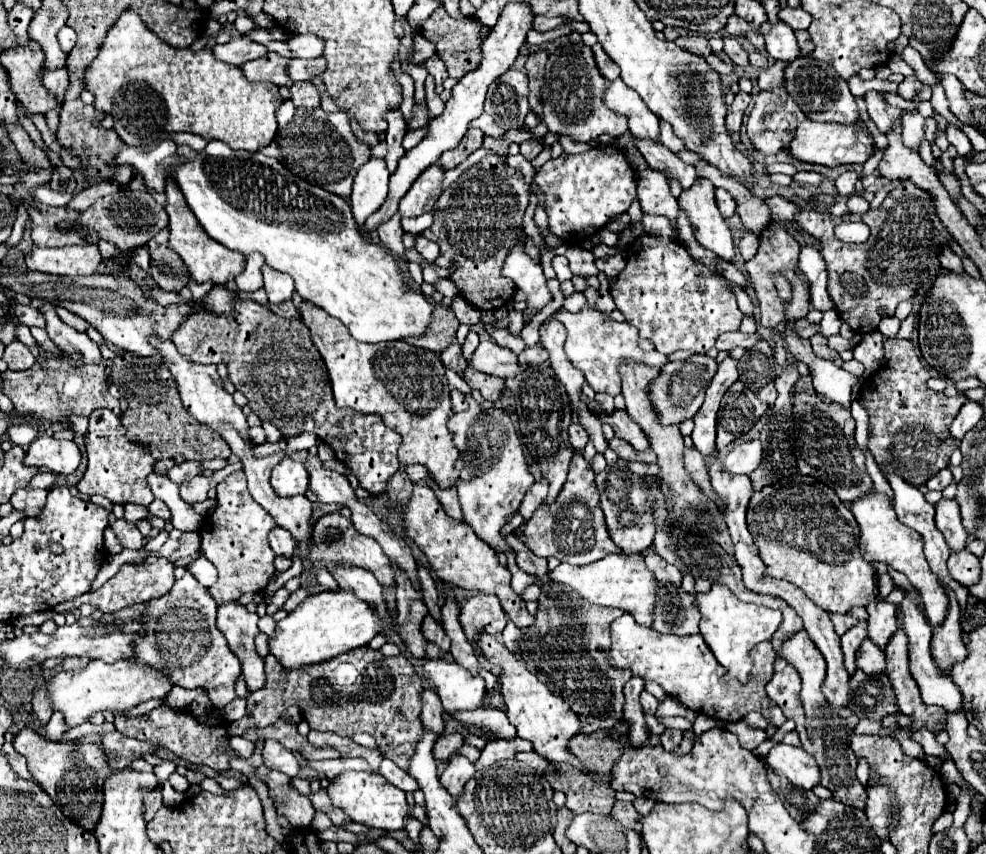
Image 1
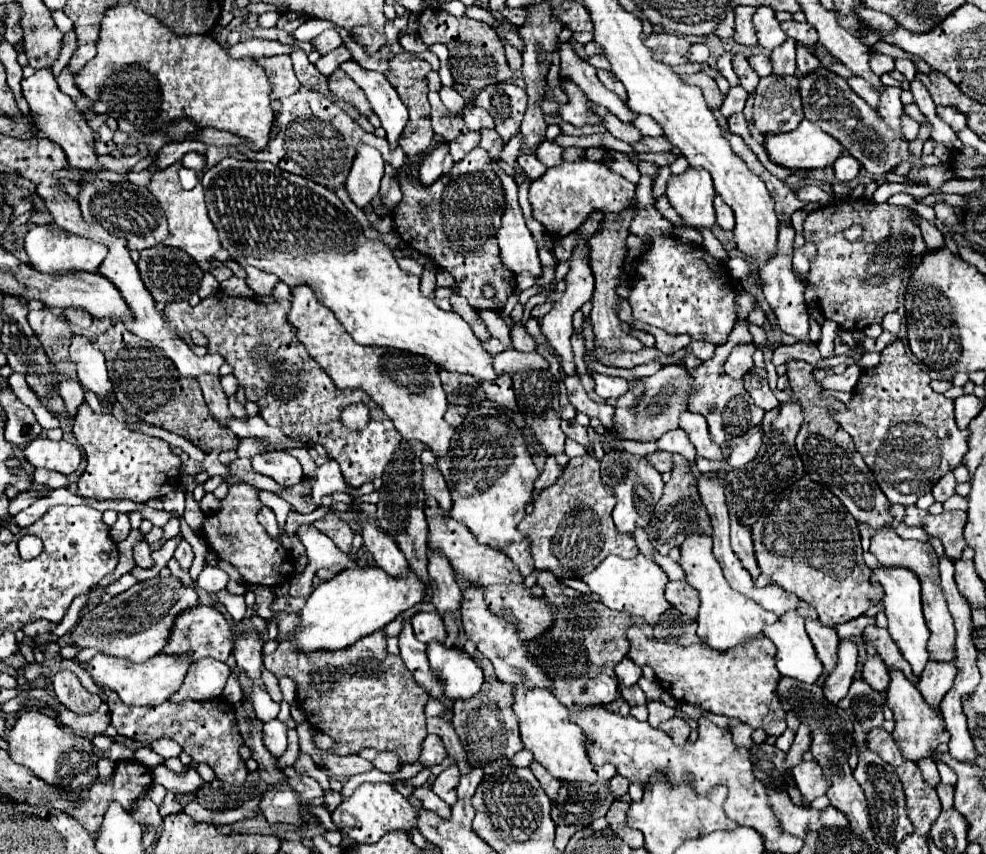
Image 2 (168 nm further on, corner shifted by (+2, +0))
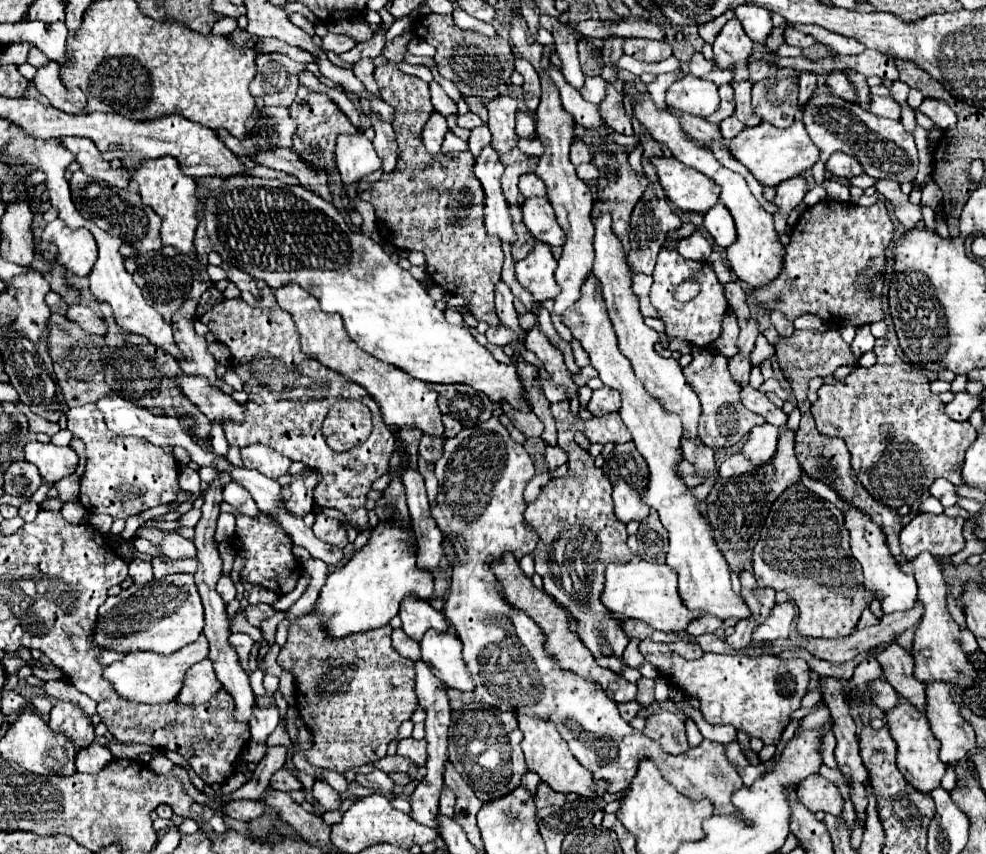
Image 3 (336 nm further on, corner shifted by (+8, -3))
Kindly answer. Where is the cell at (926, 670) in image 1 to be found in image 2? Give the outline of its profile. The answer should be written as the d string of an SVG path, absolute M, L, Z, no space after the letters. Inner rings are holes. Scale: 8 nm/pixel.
M880 566L878 570L872 570L870 582L878 582L884 588L884 598L882 604L886 608L888 616L888 632L892 640L898 644L902 656L910 662L914 674L918 676L924 666L928 664L928 652L926 652L926 642L928 642L928 628L922 616L922 604L920 604L920 580L912 570L906 568L886 568Z

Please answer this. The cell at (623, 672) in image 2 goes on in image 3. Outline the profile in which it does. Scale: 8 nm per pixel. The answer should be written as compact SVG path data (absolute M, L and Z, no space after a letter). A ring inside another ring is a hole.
M568 401L552 403L550 409L552 409L552 415L554 415L556 425L558 425L558 445L568 455L568 473L564 477L556 477L556 479L552 477L548 481L548 485L542 489L540 497L534 503L530 503L526 513L524 513L524 519L540 535L540 541L538 541L538 545L534 549L536 573L544 579L544 591L548 595L552 595L560 605L564 605L574 615L574 619L578 621L578 635L580 635L582 643L592 651L598 665L622 675L622 667L624 667L622 653L624 653L624 649L628 645L628 637L620 629L618 621L614 617L610 617L608 609L600 603L600 593L604 589L604 569L606 569L606 565L608 563L628 563L632 559L632 551L626 545L626 539L628 539L626 525L620 523L616 519L616 515L614 515L614 503L612 503L612 497L610 497L612 485L604 477L602 469L594 467L594 457L590 457L588 451L584 451L582 447L578 447L574 443L574 433L580 431L588 437L590 443L600 443L600 445L628 443L632 437L630 437L630 431L626 429L626 425L618 421L616 413L608 413L608 415L602 415L602 417L582 420L580 417L574 417L570 413L570 403Z

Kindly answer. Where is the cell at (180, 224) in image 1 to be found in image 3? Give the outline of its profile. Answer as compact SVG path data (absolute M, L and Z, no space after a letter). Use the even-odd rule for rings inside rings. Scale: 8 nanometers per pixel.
M160 157L142 161L142 167L134 173L134 183L138 183L142 203L152 207L162 219L162 243L172 245L180 253L194 259L194 233L200 223L196 215L196 181L178 169L178 161L174 161L174 157Z

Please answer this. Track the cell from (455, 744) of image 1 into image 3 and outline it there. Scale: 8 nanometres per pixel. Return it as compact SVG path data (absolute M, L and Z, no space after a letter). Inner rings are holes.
M408 737L408 739L402 739L398 743L398 747L400 747L400 755L402 757L416 761L418 767L426 765L426 741L424 739L416 741L414 737Z

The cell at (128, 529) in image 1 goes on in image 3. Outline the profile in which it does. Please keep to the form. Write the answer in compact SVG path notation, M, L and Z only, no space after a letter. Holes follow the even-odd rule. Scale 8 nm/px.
M134 559L128 567L130 567L130 577L134 579L134 583L144 585L144 583L148 583L148 581L154 579L152 565L146 563L146 561L142 561L142 559Z

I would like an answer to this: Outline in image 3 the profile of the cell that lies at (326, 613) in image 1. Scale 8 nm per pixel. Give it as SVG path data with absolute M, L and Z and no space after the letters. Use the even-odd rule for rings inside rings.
M378 525L372 529L368 543L354 553L344 567L338 567L328 575L326 585L314 603L314 611L320 613L330 637L348 637L352 633L384 627L398 615L398 607L408 595L424 601L432 595L434 579L430 573L416 567L416 551L406 547L406 541L408 535L400 527Z

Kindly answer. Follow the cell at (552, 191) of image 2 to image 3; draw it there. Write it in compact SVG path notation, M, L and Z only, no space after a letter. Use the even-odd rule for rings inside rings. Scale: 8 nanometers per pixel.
M528 197L522 205L524 225L542 243L562 245L562 227L556 223L554 209L546 197Z

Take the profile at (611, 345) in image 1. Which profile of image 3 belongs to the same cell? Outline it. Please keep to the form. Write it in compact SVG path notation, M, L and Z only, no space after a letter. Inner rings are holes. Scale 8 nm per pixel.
M604 385L604 387L600 387L592 393L588 409L594 415L604 415L604 413L610 413L610 411L618 411L620 409L620 393Z

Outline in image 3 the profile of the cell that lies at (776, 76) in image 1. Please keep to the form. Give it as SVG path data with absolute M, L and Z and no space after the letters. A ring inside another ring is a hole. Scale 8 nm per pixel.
M774 27L774 29L772 29L772 33L770 33L768 41L766 41L766 47L768 47L772 53L776 53L778 47L784 43L782 33L784 33L784 27Z

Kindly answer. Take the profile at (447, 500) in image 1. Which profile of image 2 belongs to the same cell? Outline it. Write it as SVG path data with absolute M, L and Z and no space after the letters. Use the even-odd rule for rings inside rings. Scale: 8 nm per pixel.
M424 466L424 492L432 498L436 498L438 506L448 512L452 508L452 500L450 500L450 492L448 492L448 486L440 474L438 468L434 466Z

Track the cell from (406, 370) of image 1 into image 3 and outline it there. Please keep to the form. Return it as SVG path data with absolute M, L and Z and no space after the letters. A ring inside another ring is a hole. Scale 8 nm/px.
M288 283L288 285L280 287L278 291L274 291L274 295L276 295L278 305L292 315L296 329L300 333L302 351L308 357L314 357L316 361L320 361L324 367L330 367L332 371L340 373L348 381L362 385L372 395L372 399L378 403L386 425L398 427L398 429L416 427L424 435L432 435L432 437L444 435L444 425L440 421L440 409L436 403L438 393L434 393L428 387L428 383L418 381L418 379L410 377L406 371L402 371L394 365L386 365L386 363L378 361L376 357L370 357L370 353L358 349L358 345L354 345L354 341L350 341L350 337L346 335L342 319L338 315L324 313L320 309L318 301L310 293L306 293L300 285Z

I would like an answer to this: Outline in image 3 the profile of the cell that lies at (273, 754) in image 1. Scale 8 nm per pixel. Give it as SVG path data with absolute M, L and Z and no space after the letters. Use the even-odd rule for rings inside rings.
M254 707L254 715L248 723L250 725L250 739L256 743L266 743L268 735L276 729L278 721L280 721L280 715L278 715L276 707L270 707L270 709Z

